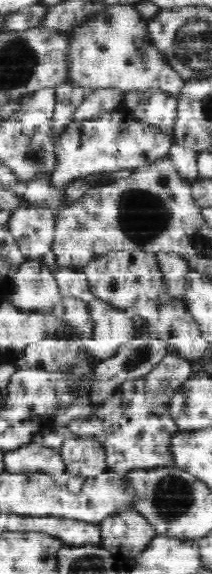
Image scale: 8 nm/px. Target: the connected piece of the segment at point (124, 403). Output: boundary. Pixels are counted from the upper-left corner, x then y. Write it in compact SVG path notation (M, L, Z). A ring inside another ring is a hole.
M167 354L163 362L147 376L137 378L133 382L125 382L125 386L121 386L121 390L113 398L101 402L96 413L71 422L68 431L71 430L70 434L81 438L95 436L95 440L105 449L108 468L115 470L117 474L171 466L172 449L169 442L179 430L167 414L167 404L171 410L171 396L176 396L184 385L183 382L194 373L195 367L187 359L181 358L179 354Z

